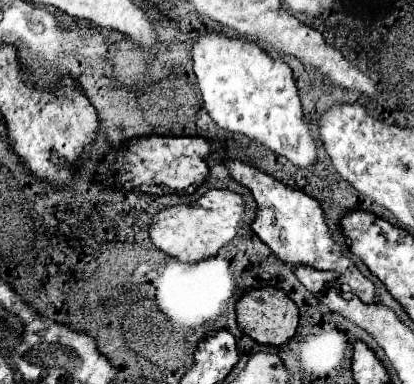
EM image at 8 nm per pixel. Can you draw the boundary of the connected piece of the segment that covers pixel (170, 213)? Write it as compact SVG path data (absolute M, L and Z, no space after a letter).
M209 190L191 206L173 206L159 212L149 228L153 244L181 262L199 262L215 256L237 236L239 222L245 214L245 202L231 190Z

